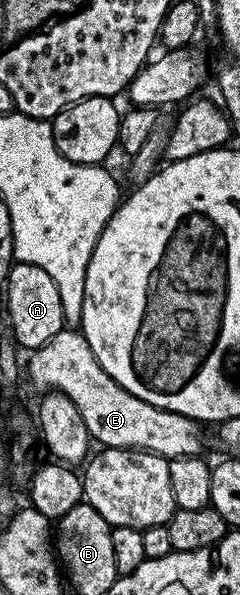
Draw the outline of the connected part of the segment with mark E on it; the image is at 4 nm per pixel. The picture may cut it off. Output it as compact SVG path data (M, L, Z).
M63 328L48 344L29 355L30 374L39 382L42 388L53 388L59 394L67 394L80 408L80 416L84 416L84 424L88 428L91 439L99 447L120 448L121 450L145 450L148 454L158 454L161 458L193 458L201 455L203 427L194 419L177 414L171 410L161 410L128 392L123 386L118 386L108 372L96 360L92 348L88 348L88 340L77 329Z

